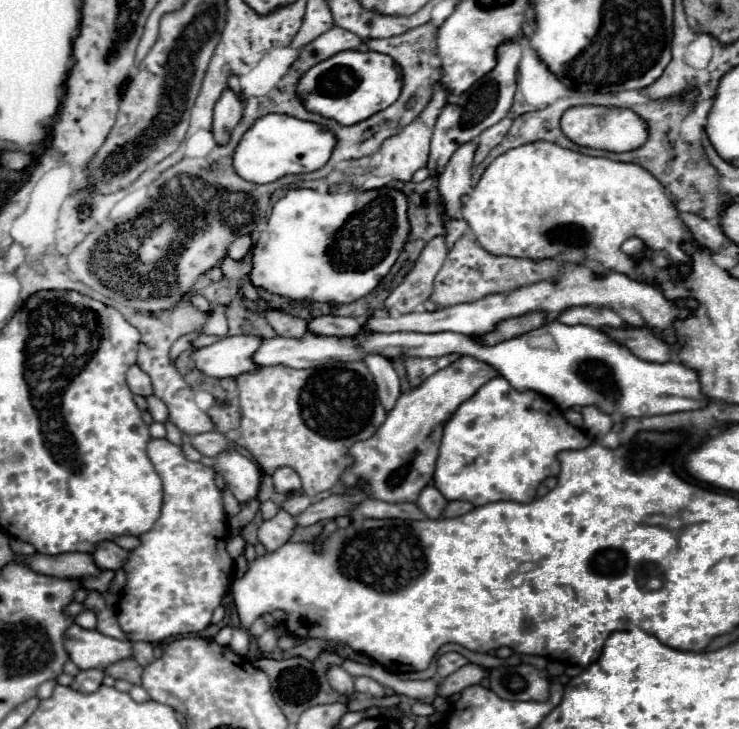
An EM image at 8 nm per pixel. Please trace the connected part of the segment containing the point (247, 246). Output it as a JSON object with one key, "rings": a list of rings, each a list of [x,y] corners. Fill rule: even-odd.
{"rings":[[[238,236],[234,242],[228,244],[228,256],[238,260],[238,258],[246,258],[252,250],[252,238],[250,236]]]}

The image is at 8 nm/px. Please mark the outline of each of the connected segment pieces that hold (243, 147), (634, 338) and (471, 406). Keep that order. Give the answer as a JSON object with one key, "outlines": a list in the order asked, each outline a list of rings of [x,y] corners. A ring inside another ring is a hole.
{"outlines":[[[[266,114],[260,116],[238,142],[232,154],[232,166],[234,172],[248,182],[268,184],[286,174],[302,174],[322,168],[328,162],[332,148],[334,134],[324,126],[298,120],[288,114]]],[[[646,326],[634,328],[634,330],[604,328],[604,332],[612,340],[624,344],[634,356],[638,356],[642,360],[650,360],[650,362],[670,360],[670,346],[666,346],[666,342],[662,342],[656,334],[650,334],[650,330],[646,330]]],[[[496,376],[474,398],[466,400],[446,424],[436,460],[434,486],[448,496],[447,500],[472,502],[474,506],[496,500],[526,504],[534,500],[544,478],[558,476],[558,452],[582,450],[590,444],[592,440],[586,432],[570,426],[548,398],[532,390],[520,392],[502,376]]]]}

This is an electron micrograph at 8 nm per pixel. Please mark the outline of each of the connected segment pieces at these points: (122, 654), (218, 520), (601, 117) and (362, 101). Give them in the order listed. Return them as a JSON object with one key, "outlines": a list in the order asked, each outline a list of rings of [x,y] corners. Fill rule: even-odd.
{"outlines":[[[[70,624],[70,628],[66,630],[64,648],[70,660],[80,670],[88,670],[88,668],[104,670],[106,666],[132,656],[130,642],[104,636],[98,630],[86,630],[78,624]]],[[[166,438],[148,442],[148,458],[162,480],[164,500],[162,500],[160,518],[154,522],[152,530],[138,536],[140,546],[130,550],[130,556],[122,564],[128,582],[122,588],[122,596],[118,600],[118,622],[130,640],[160,642],[178,634],[202,632],[210,624],[212,612],[222,602],[230,582],[234,580],[232,578],[234,560],[230,560],[230,570],[222,570],[222,574],[218,574],[218,566],[214,566],[214,558],[218,558],[218,550],[222,550],[226,558],[230,556],[226,552],[228,516],[222,504],[222,494],[214,482],[214,470],[200,462],[186,460],[182,450],[176,444],[168,442]]],[[[576,106],[564,112],[560,120],[560,128],[568,140],[578,146],[588,146],[596,150],[610,152],[628,152],[636,150],[646,142],[646,126],[642,126],[642,118],[638,118],[632,110],[626,108],[604,108],[604,106]]],[[[344,50],[304,72],[296,84],[296,94],[308,112],[336,120],[342,126],[352,126],[394,104],[400,96],[400,88],[400,68],[390,56]]]]}

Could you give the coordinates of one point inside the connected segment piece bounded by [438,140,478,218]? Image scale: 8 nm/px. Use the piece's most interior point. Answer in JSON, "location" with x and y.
{"location":[455,180]}

